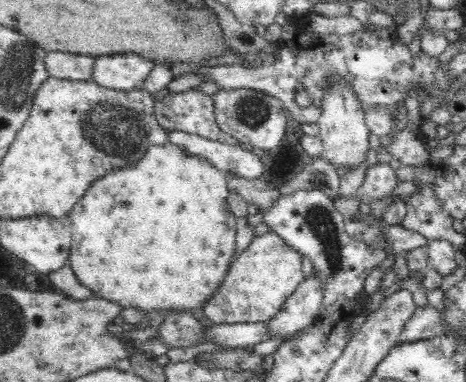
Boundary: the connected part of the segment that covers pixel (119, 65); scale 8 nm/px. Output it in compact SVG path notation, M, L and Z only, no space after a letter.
M135 54L99 56L94 58L90 79L101 87L128 90L141 87L154 67Z

